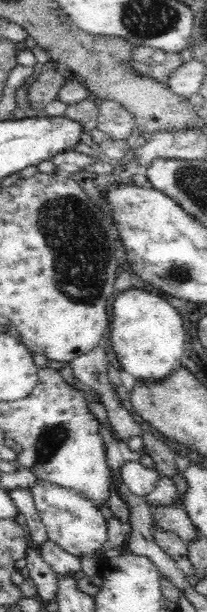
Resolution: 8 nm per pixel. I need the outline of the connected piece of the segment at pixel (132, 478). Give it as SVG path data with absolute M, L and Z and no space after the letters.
M128 461L120 468L122 482L131 493L144 498L156 488L156 482L161 478L160 471L154 468L148 468L140 461Z

